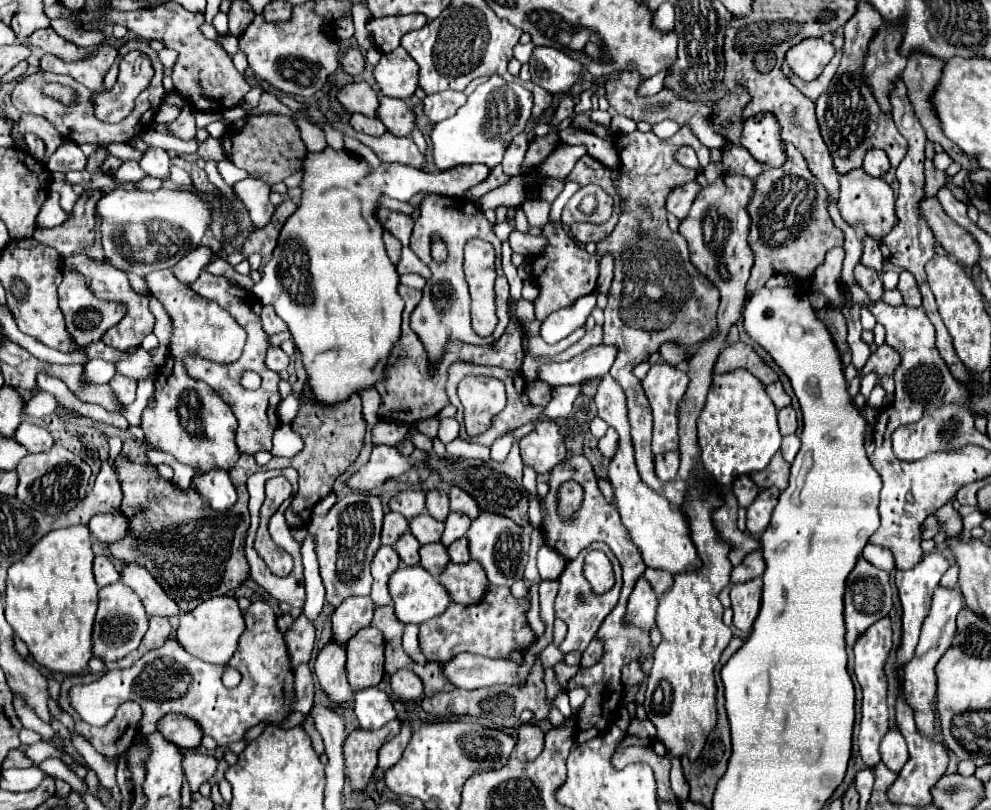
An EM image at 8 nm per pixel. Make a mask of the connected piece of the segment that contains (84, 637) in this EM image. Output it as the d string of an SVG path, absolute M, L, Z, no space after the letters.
M70 526L52 530L30 552L14 562L8 568L8 580L6 580L6 596L4 596L4 610L6 620L14 628L14 634L28 644L28 650L32 658L54 672L60 674L78 674L88 666L88 660L92 658L92 624L94 614L98 608L98 586L94 582L92 574L92 540L88 526Z

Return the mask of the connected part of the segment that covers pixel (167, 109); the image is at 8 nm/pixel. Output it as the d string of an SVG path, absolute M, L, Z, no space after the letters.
M162 104L162 106L158 108L154 120L156 120L156 122L172 122L172 120L178 118L178 114L180 114L180 108L176 108L176 106L168 106L168 104Z

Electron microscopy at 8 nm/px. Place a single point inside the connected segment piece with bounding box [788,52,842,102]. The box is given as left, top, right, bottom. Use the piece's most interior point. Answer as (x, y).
(812, 90)

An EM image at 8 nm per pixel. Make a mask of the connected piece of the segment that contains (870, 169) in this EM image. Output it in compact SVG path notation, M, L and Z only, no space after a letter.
M870 150L866 152L866 158L864 158L864 168L870 176L884 176L890 168L890 160L886 156L886 152L882 150Z

